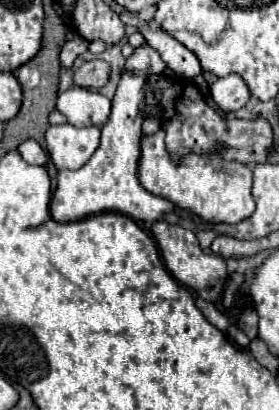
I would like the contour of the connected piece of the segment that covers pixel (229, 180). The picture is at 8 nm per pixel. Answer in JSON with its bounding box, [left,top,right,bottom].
[139,130,255,224]

